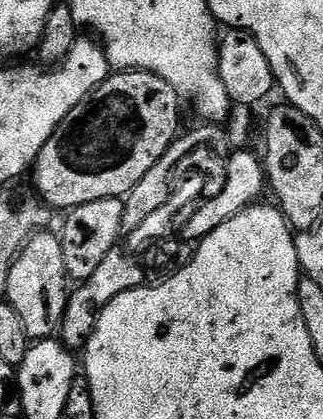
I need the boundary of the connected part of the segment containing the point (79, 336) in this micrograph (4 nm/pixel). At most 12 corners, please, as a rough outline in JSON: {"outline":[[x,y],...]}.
{"outline":[[112,249],[70,292],[59,340],[84,350],[111,299],[150,280],[140,256]]}

